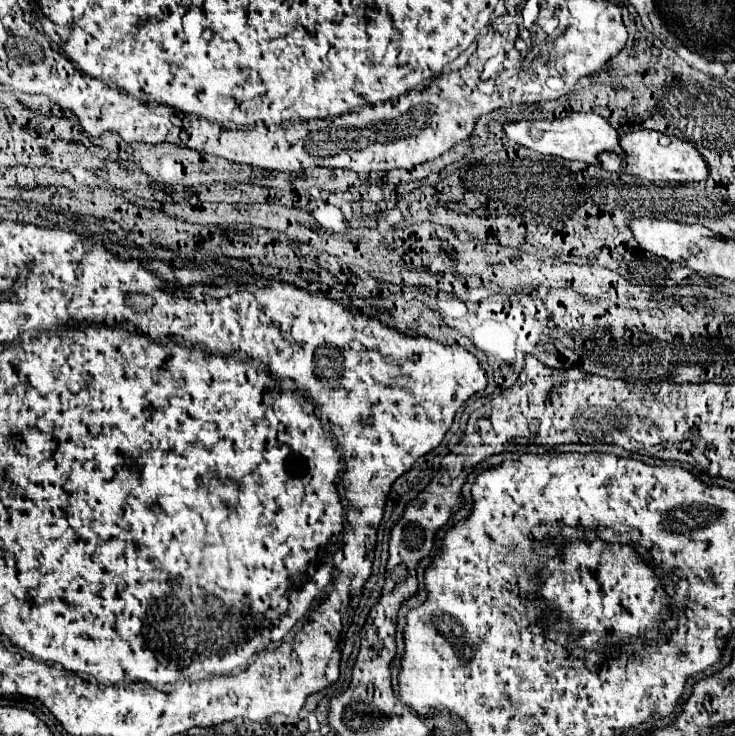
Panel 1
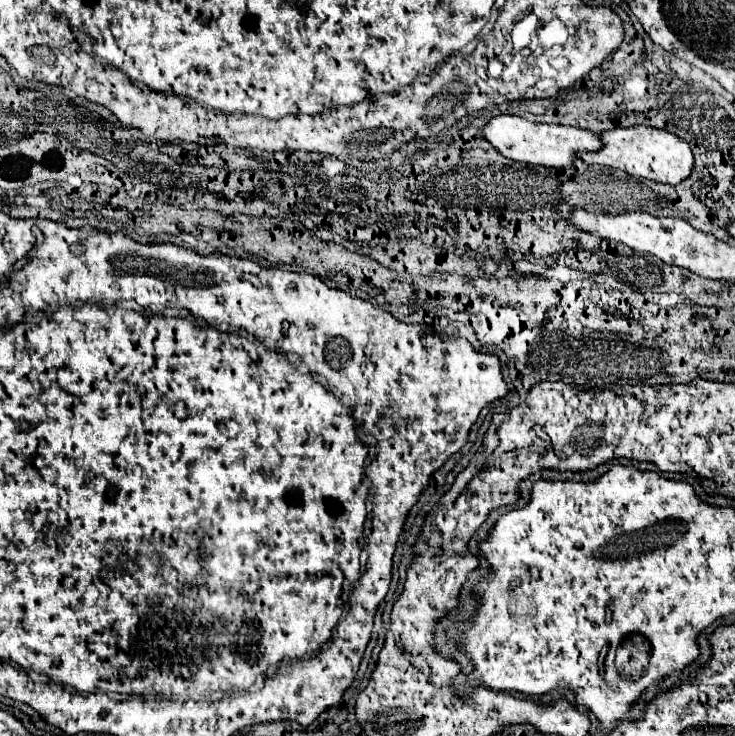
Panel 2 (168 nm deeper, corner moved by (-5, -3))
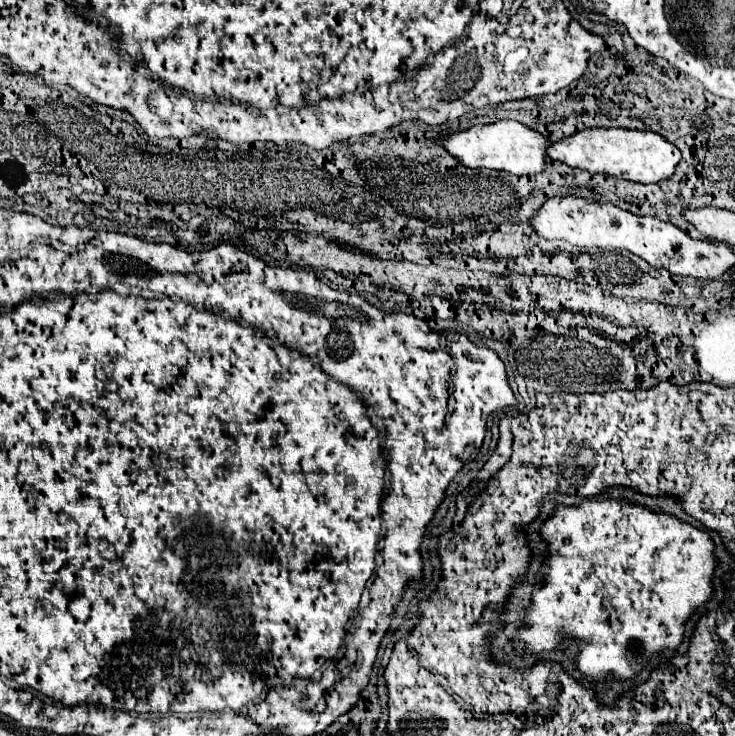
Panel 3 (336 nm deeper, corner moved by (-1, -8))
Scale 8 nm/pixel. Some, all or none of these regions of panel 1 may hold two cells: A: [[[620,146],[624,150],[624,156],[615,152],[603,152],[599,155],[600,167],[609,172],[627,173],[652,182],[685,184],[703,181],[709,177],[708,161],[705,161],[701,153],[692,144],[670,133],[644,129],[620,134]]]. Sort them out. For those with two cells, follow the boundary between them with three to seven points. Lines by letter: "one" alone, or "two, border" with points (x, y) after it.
A: one

